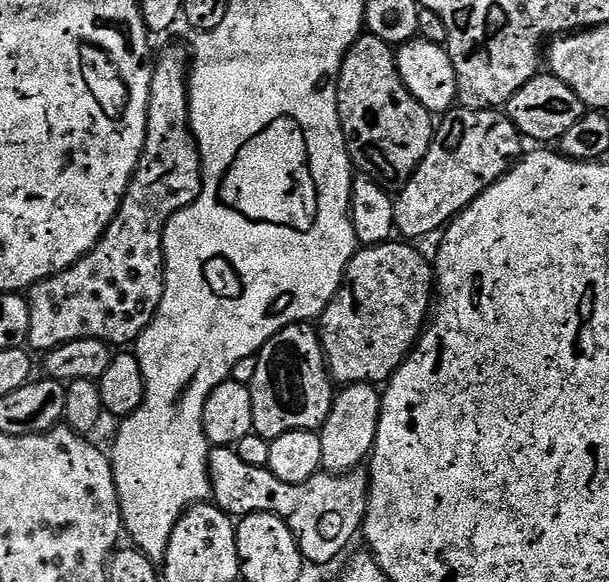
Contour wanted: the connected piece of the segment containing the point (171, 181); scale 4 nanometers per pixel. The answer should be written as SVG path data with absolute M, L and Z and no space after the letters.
M171 46L163 55L154 59L155 71L153 72L153 84L149 92L149 116L147 117L147 131L145 132L145 144L141 152L141 160L135 169L135 175L131 177L129 188L121 200L118 212L113 216L109 228L101 236L98 244L85 255L77 264L65 268L65 272L54 274L52 278L46 278L36 282L30 290L26 291L25 297L29 304L29 346L32 351L46 352L57 348L61 344L69 344L69 340L85 340L86 338L96 338L102 342L110 342L112 347L123 348L128 344L134 343L138 339L139 333L142 332L153 320L157 308L161 304L163 295L163 233L169 224L169 220L177 212L181 212L189 204L193 204L201 196L203 191L203 161L199 158L199 146L191 134L191 117L189 116L189 54L186 49L179 46Z

